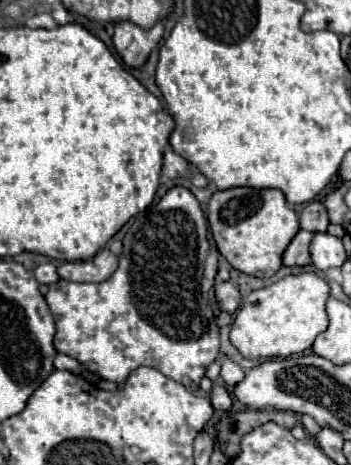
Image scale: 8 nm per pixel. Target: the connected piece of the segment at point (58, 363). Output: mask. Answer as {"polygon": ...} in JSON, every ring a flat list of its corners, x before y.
{"polygon":[[56,355,54,367,62,369,62,371,70,371,70,373,80,373,80,363,68,355]]}

